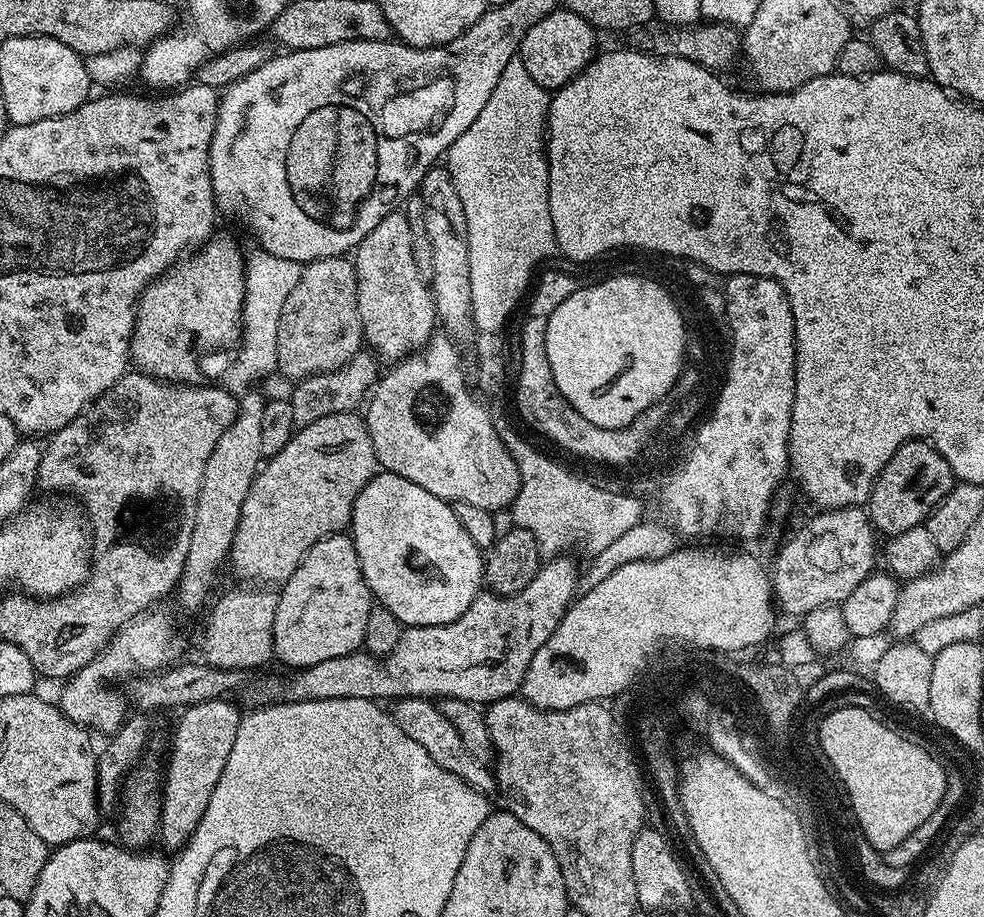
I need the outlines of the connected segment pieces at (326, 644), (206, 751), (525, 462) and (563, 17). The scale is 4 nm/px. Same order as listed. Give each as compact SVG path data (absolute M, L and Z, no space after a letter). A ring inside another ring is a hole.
M337 534L322 538L307 552L294 574L279 589L274 614L274 642L272 650L275 659L281 660L291 670L318 666L330 658L342 658L357 651L363 645L366 634L366 618L374 606L372 591L368 589L362 566L358 562L356 547L351 535Z
M221 698L191 704L179 716L180 721L172 732L172 753L168 756L168 769L162 772L158 829L159 843L164 843L172 854L179 853L196 833L198 822L202 822L202 814L206 814L206 806L210 806L210 794L214 794L214 786L218 786L218 778L222 778L222 769L226 767L226 758L230 758L234 738L238 738L242 712L228 698Z
M501 427L499 429L499 434L502 442L508 453L514 458L514 462L518 466L518 474L520 475L520 489L518 490L518 494L514 499L512 499L512 503L510 505L510 513L512 512L512 521L511 523L518 528L528 528L534 534L534 538L540 543L543 555L548 558L556 558L561 554L567 553L567 548L585 548L588 551L588 554L598 553L606 548L612 542L617 541L618 538L622 536L622 498L618 498L618 490L607 490L604 488L599 488L596 484L591 484L588 480L583 480L580 476L575 476L574 473L571 472L568 468L563 468L562 465L559 464L556 460L551 460L548 456L543 456L542 453L539 452L538 449L535 448L532 444L527 444L526 441L523 440L522 437L519 436L518 433L515 432L512 428L504 428Z
M557 10L546 14L546 18L534 22L534 26L526 30L520 43L518 59L524 63L530 78L534 78L538 86L555 90L563 84L569 84L578 73L584 71L597 51L596 36L597 29L586 22L586 18L567 10Z

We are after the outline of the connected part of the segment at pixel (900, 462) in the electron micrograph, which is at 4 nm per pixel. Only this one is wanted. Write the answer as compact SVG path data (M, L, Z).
M908 440L886 462L872 487L866 505L869 520L877 533L891 538L906 534L906 530L921 527L927 521L932 509L946 498L954 483L950 462L927 440Z

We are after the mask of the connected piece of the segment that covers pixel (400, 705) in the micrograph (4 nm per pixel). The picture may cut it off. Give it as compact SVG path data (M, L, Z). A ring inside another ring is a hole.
M401 696L391 705L390 711L394 722L418 742L438 762L438 766L444 772L454 774L471 786L474 790L485 794L497 791L498 785L493 769L489 765L478 762L478 758L469 756L467 750L462 746L462 738L458 738L458 730L454 730L452 723L442 714L442 710L431 699L422 696Z

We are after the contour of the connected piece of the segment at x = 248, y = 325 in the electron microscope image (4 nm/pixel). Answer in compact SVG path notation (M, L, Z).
M263 250L249 251L244 262L244 318L242 321L242 343L235 353L236 361L228 368L226 387L233 394L243 394L251 389L263 376L277 371L278 322L282 318L282 306L290 298L302 265L290 258L278 258Z

